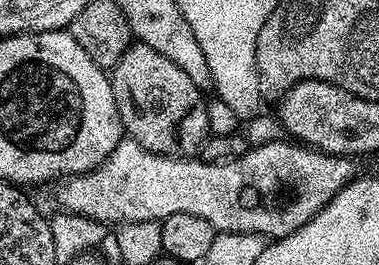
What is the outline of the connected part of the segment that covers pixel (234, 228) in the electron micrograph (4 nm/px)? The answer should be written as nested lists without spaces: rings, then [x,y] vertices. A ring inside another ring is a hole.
[[[124,140],[100,166],[94,166],[84,174],[72,174],[54,187],[56,207],[60,211],[91,217],[104,224],[124,222],[159,222],[177,212],[189,212],[189,216],[202,216],[213,224],[216,232],[225,234],[260,234],[267,240],[284,238],[325,208],[345,188],[357,170],[350,157],[324,154],[322,150],[296,144],[291,140],[266,142],[252,145],[237,160],[228,162],[205,162],[198,157],[170,158],[164,154],[149,152],[141,144]]]

